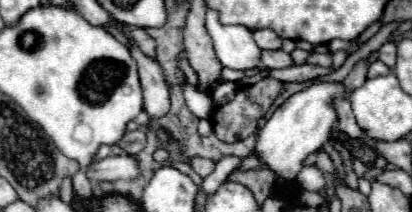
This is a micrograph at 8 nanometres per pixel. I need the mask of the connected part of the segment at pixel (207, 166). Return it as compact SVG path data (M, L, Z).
M200 156L190 158L190 166L192 166L202 178L206 178L206 176L214 170L214 162L212 162L212 160L206 160L206 158L200 158Z

